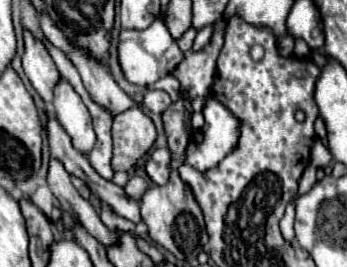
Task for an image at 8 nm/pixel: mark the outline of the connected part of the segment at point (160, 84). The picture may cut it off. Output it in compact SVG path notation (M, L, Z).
M172 74L161 78L146 88L147 91L153 89L164 90L170 96L172 102L176 102L180 98L180 83Z

